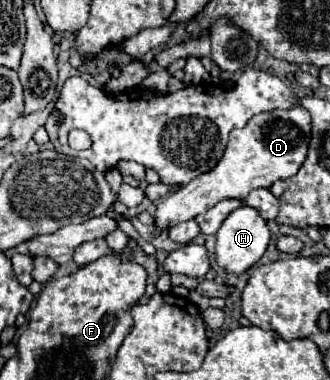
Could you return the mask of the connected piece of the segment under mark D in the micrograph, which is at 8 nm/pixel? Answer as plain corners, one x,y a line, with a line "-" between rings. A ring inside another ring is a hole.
296,105
292,109
274,109
268,113
254,115
242,129
230,131
230,141
218,165
210,169
210,173
202,173
188,185
180,187
178,191
170,193
168,197
156,203
154,237
170,227
194,219
200,213
206,213
222,199
246,199
252,189
270,187
278,179
290,179
306,159
308,143
310,143
310,113

